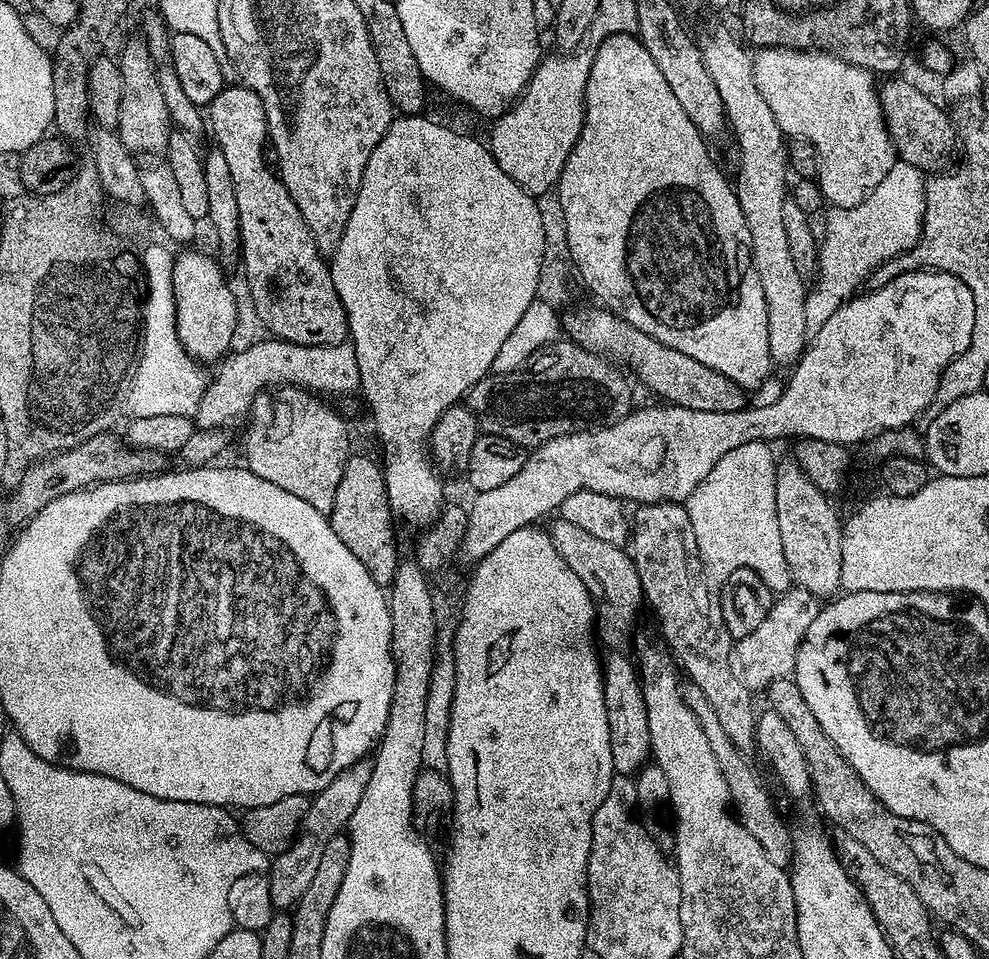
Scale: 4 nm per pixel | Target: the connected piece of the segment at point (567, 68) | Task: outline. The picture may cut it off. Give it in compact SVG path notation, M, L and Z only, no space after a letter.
M581 46L564 60L564 68L547 68L544 62L536 65L536 72L528 80L528 87L519 93L518 99L508 111L495 117L492 128L492 140L490 147L492 156L522 186L522 190L531 192L533 196L543 197L543 192L548 192L557 187L560 182L560 175L566 166L566 158L570 158L570 150L578 142L578 134L584 125L584 99L586 98L586 86L590 78L592 63L596 57L591 47Z

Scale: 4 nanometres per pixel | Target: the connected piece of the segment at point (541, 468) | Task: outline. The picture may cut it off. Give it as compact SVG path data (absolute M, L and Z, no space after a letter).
M907 270L901 271L899 274L888 278L888 281L881 288L876 288L873 292L864 290L853 296L838 310L834 310L834 314L830 314L830 318L826 318L822 330L815 332L808 340L803 355L791 369L791 372L793 371L792 377L789 378L788 384L786 380L778 402L774 402L774 406L758 406L757 408L749 406L737 412L711 412L710 410L686 410L677 404L660 402L657 403L657 408L638 409L637 407L630 411L627 416L622 417L620 421L614 422L607 428L572 432L570 435L551 439L550 442L533 449L525 457L524 464L518 474L514 474L509 481L502 483L497 489L482 491L474 496L472 506L470 504L467 511L468 525L466 526L464 540L460 543L459 559L464 559L468 566L475 565L483 556L490 554L490 550L494 550L494 546L498 546L498 542L505 540L509 534L514 534L514 530L522 530L540 521L538 519L559 509L566 498L578 492L606 494L621 502L633 500L633 505L636 506L687 501L688 496L694 494L694 486L698 486L698 482L702 482L702 478L706 478L706 474L710 474L710 470L714 470L714 462L718 462L718 458L722 458L722 454L730 454L730 450L734 450L734 446L746 446L746 442L777 442L776 440L784 440L787 436L796 436L795 438L853 446L852 444L858 443L859 440L871 441L877 434L888 429L907 428L915 425L916 419L922 414L922 410L926 410L926 406L930 406L930 398L934 398L934 390L938 390L938 382L942 378L946 366L950 366L950 362L954 362L954 358L963 354L964 344L968 344L968 332L972 332L972 297L969 296L967 288L964 288L964 284L960 284L949 276L912 276Z

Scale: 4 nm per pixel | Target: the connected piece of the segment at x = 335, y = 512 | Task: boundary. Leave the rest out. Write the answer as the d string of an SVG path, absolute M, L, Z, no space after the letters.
M349 455L346 466L342 470L342 482L338 482L338 490L334 494L334 506L330 513L332 529L342 542L346 542L346 550L370 570L370 578L381 586L391 585L396 577L396 567L402 562L402 556L396 549L397 521L392 514L388 501L388 491L384 485L384 469L368 456Z

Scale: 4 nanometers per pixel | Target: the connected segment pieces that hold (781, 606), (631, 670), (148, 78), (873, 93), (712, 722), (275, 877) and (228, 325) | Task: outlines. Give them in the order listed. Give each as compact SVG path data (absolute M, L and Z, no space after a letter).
M793 586L773 603L770 614L762 618L762 626L758 626L754 634L741 636L735 641L734 660L749 688L764 690L776 680L791 677L795 673L802 638L821 607L821 601L817 597L809 594L804 588Z
M612 650L602 660L604 678L604 701L606 718L610 722L610 754L613 769L619 775L632 776L649 763L652 751L650 722L646 718L646 698L640 685L640 674L635 663L632 664L620 650Z
M143 38L128 40L118 55L118 63L122 70L122 110L118 110L118 126L115 131L120 141L129 152L143 154L148 158L160 158L167 153L168 139L174 131L170 118L170 110L166 110L166 102L162 98L162 89L158 86L156 66Z
M761 48L753 55L752 70L754 86L758 86L758 94L770 106L770 114L774 114L774 122L778 122L785 137L805 140L814 146L818 154L814 179L832 208L858 206L890 174L890 166L896 164L898 157L884 121L877 81L872 81L873 73L829 52L803 48Z
M689 683L683 689L683 693L690 710L694 710L694 714L702 722L702 730L706 730L710 750L714 750L714 758L722 770L722 778L726 778L728 799L737 820L746 826L746 830L750 830L750 835L758 841L758 846L762 846L762 850L766 850L766 858L770 858L774 866L787 869L792 863L792 834L789 825L784 825L783 818L776 813L771 794L760 785L755 770L748 765L749 757L740 752L738 746L730 742L730 734L722 730L722 725L718 722L718 714L714 714L714 706L706 702L706 694L702 694L702 690L698 690L698 686L694 683Z
M365 758L354 766L350 766L342 774L338 774L338 778L330 782L330 786L326 786L311 797L299 835L287 850L271 861L268 881L273 909L295 909L302 894L306 894L310 882L314 882L314 874L320 865L322 853L326 851L326 846L330 843L330 838L341 835L347 829L350 818L355 808L358 807L358 802L362 802L362 794L366 794L366 786L370 782L371 773L372 760Z
M184 252L181 256L179 253L172 271L176 333L185 348L200 362L223 360L233 347L232 339L236 336L236 296L224 277L225 269L218 263L217 257L212 256L204 252Z

